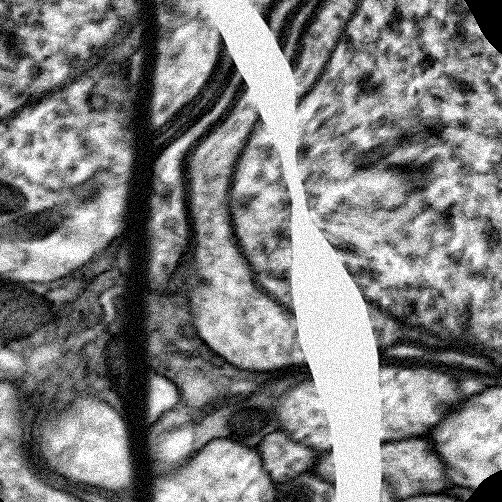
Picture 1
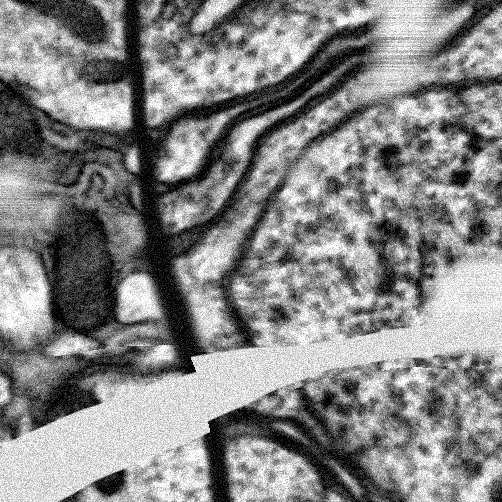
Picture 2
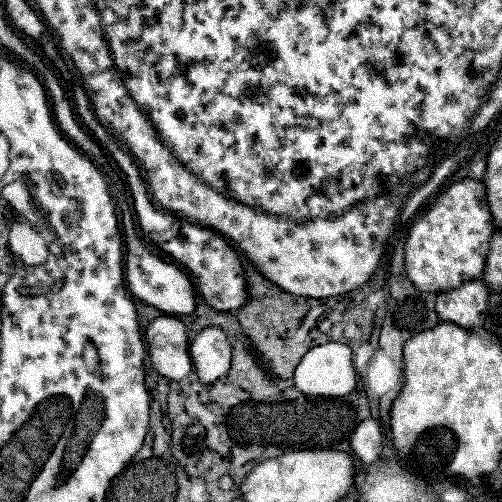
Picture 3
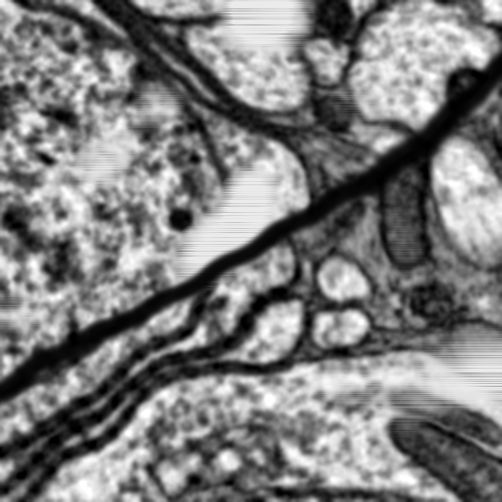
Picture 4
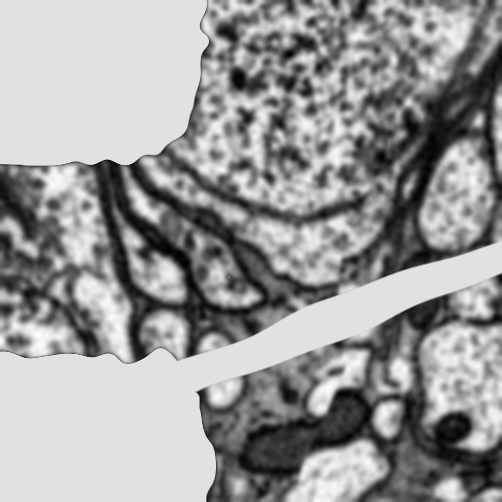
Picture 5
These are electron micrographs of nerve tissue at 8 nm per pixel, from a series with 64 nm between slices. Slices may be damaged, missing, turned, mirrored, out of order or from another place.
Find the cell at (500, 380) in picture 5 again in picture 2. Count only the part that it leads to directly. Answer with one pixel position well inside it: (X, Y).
(165, 495)

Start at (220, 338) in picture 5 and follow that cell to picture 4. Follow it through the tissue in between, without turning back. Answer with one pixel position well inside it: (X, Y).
(339, 280)

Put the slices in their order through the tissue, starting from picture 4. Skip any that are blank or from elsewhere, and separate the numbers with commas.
4, 3, 1, 2, 5

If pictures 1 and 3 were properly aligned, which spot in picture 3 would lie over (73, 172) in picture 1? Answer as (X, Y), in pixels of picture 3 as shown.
(71, 345)

